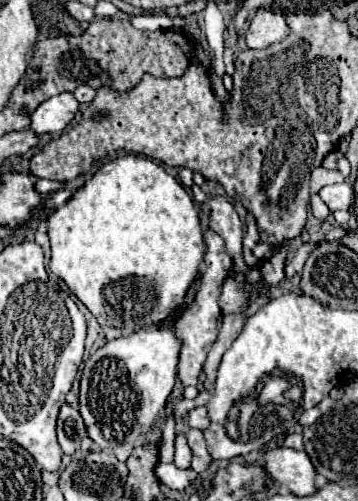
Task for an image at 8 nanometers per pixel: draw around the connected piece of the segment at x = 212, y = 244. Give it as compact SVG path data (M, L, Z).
M206 230L204 232L204 242L206 242L206 256L204 256L206 268L200 274L200 286L198 286L196 298L182 312L182 316L178 318L178 324L174 326L176 328L174 334L176 334L176 338L180 340L180 346L182 346L182 350L180 350L180 362L178 362L178 378L182 380L184 386L196 386L198 384L198 376L202 372L206 354L208 354L210 346L214 344L214 340L218 336L218 328L220 328L220 322L222 322L222 312L220 312L218 300L220 300L220 294L222 294L224 278L232 270L232 260L226 254L224 240L216 232Z

